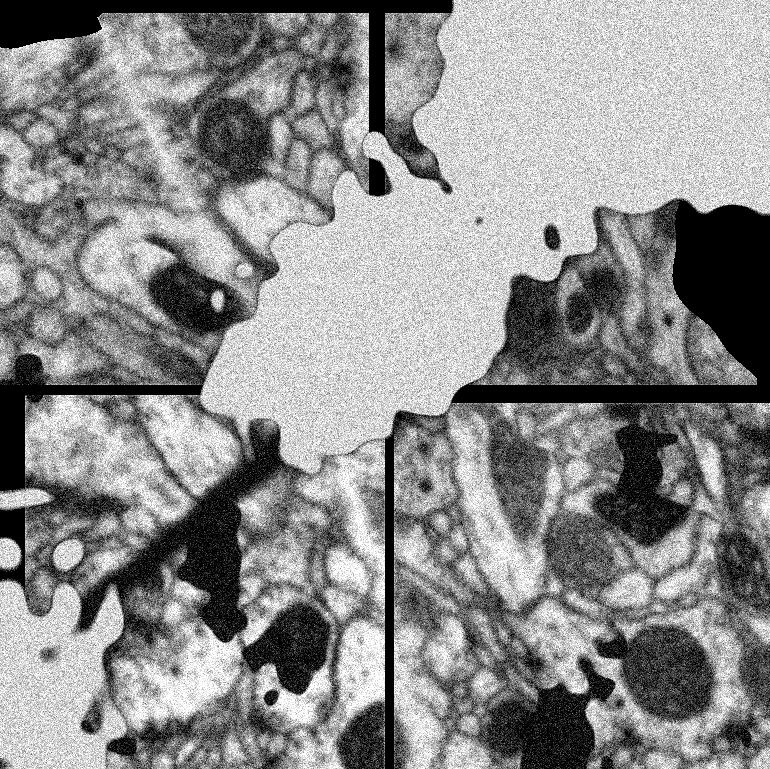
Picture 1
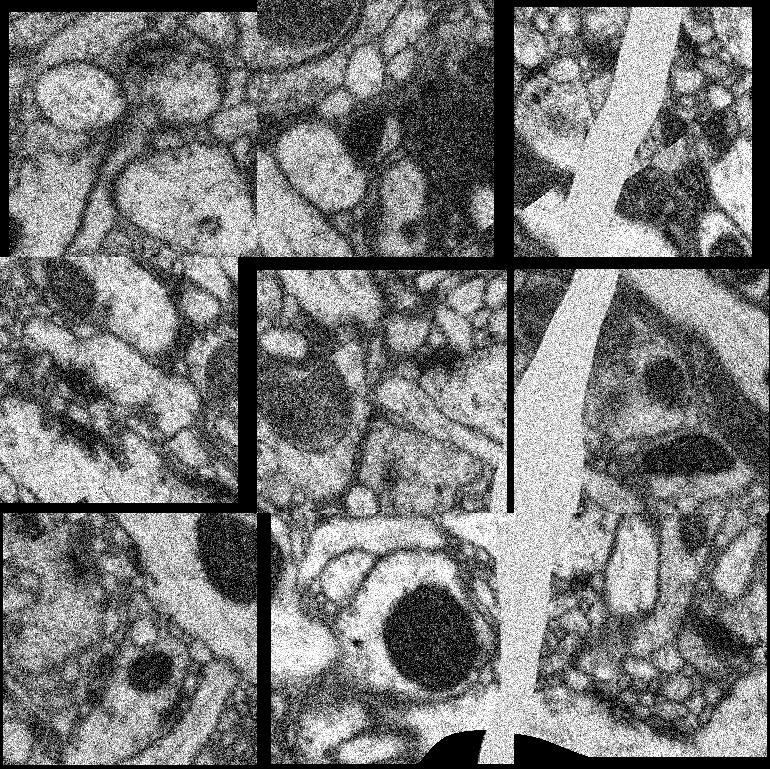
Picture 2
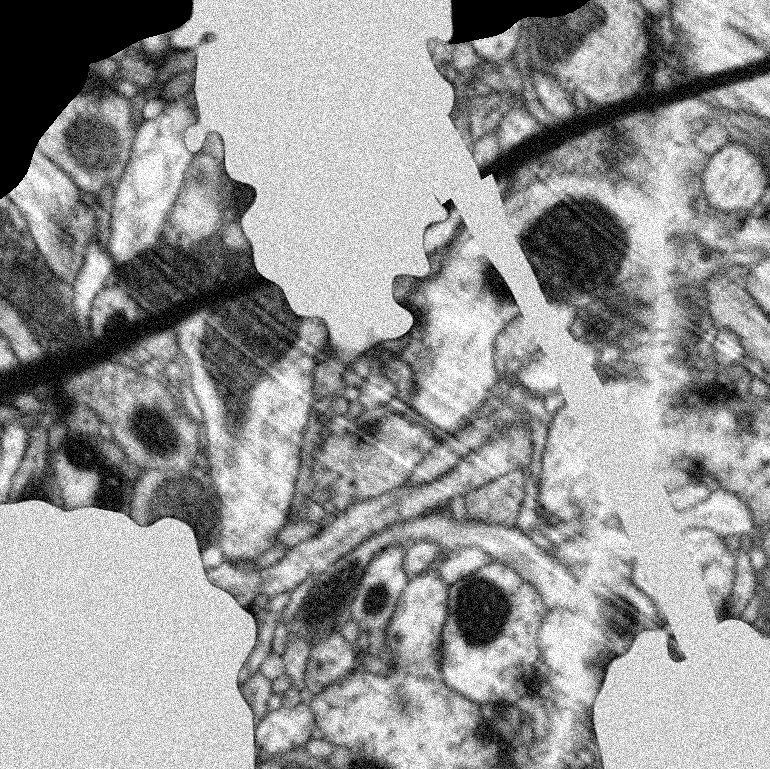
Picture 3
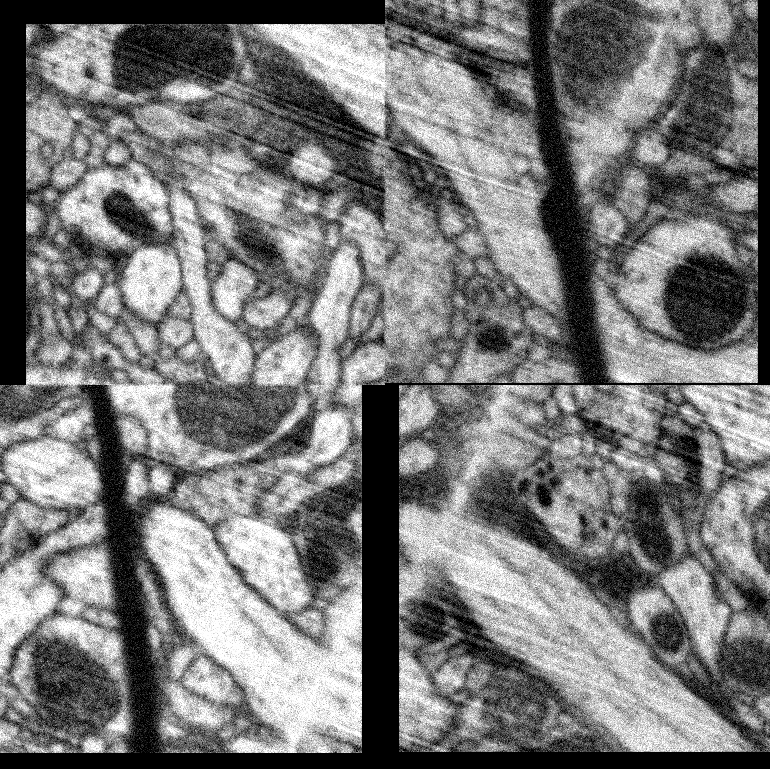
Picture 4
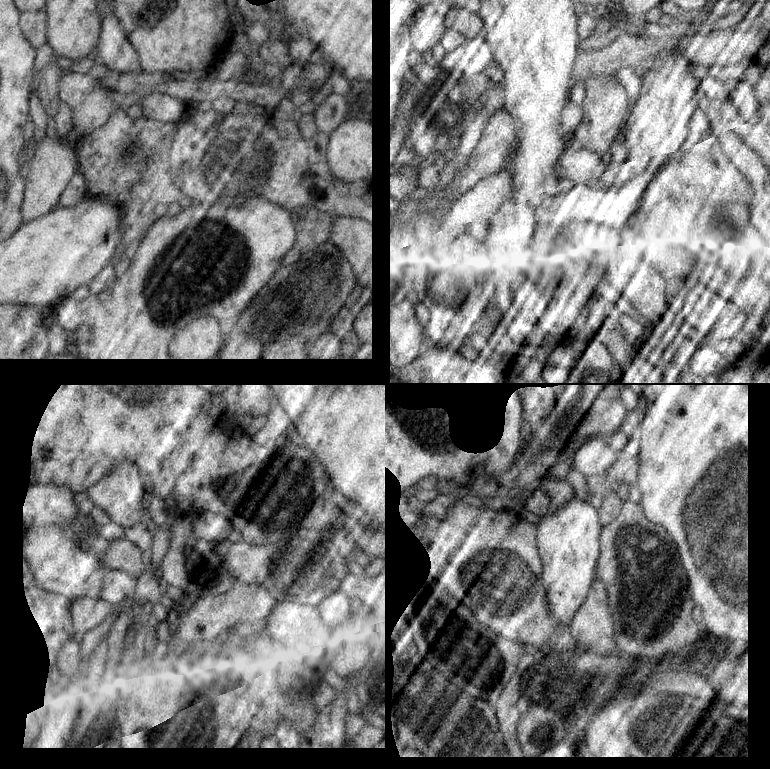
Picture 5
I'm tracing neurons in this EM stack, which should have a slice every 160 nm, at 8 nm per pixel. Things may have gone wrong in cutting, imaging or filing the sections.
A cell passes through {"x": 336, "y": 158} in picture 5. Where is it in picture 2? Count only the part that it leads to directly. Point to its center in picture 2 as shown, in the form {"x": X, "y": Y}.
{"x": 79, "y": 98}

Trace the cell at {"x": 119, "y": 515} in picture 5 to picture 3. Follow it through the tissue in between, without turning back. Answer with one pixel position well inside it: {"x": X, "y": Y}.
{"x": 13, "y": 288}

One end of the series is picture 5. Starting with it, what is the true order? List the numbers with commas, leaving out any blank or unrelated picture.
5, 3, 1, 2, 4

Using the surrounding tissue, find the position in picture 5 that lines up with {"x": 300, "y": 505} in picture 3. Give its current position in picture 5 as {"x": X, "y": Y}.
{"x": 405, "y": 166}

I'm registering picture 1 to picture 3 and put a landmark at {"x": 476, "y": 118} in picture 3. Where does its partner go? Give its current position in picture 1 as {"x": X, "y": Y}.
{"x": 296, "y": 92}

